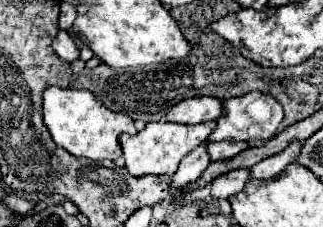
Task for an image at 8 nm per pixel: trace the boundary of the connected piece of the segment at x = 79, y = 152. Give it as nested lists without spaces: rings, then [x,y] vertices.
[[[48,87],[44,91],[44,123],[56,145],[64,147],[76,157],[86,157],[92,161],[118,159],[122,155],[118,137],[120,133],[136,133],[136,127],[128,115],[114,113],[98,103],[98,99],[86,89],[60,89]]]

